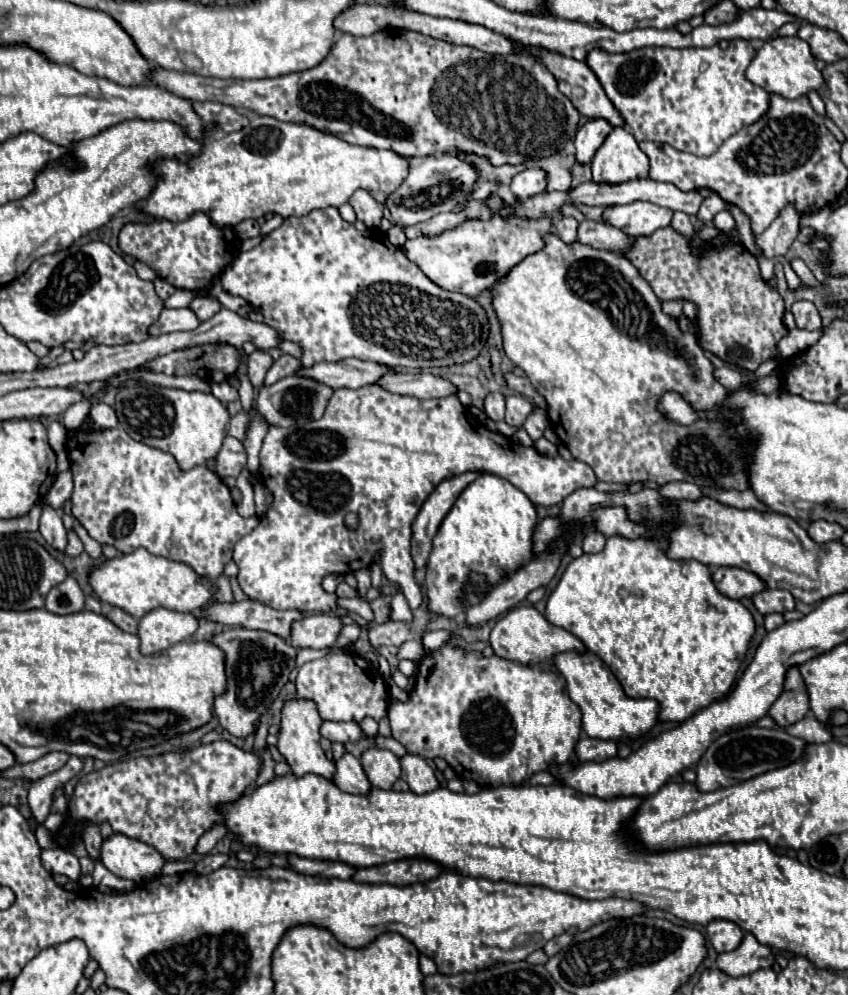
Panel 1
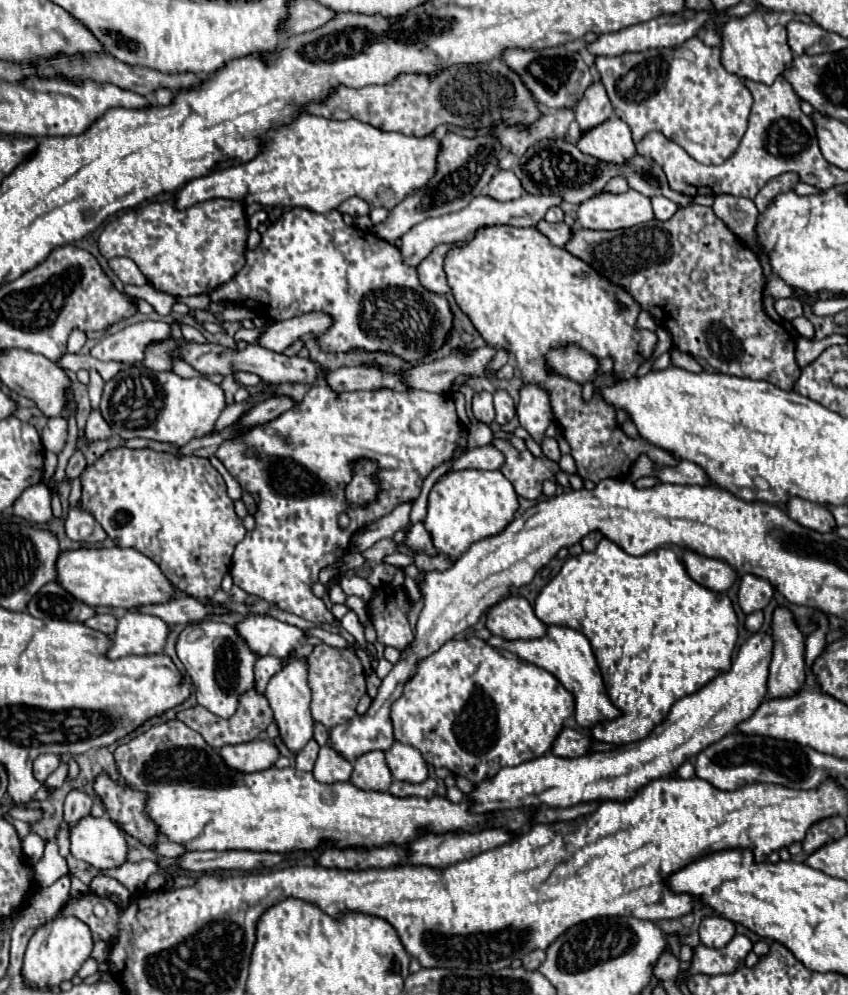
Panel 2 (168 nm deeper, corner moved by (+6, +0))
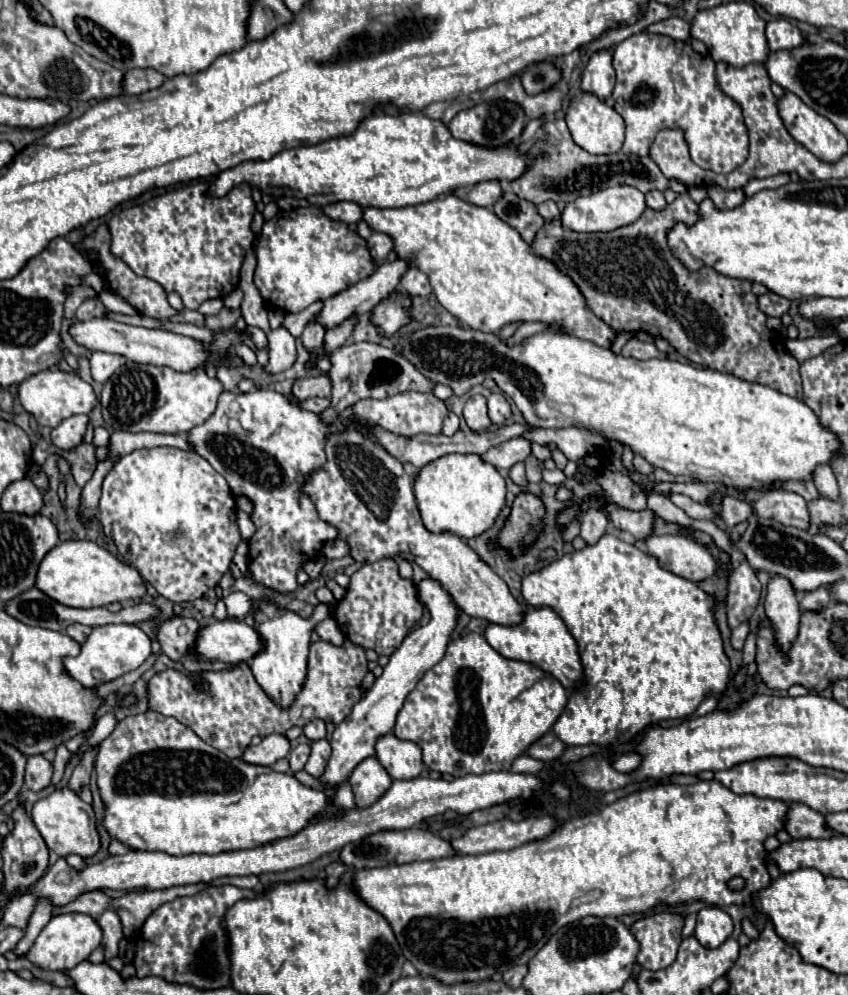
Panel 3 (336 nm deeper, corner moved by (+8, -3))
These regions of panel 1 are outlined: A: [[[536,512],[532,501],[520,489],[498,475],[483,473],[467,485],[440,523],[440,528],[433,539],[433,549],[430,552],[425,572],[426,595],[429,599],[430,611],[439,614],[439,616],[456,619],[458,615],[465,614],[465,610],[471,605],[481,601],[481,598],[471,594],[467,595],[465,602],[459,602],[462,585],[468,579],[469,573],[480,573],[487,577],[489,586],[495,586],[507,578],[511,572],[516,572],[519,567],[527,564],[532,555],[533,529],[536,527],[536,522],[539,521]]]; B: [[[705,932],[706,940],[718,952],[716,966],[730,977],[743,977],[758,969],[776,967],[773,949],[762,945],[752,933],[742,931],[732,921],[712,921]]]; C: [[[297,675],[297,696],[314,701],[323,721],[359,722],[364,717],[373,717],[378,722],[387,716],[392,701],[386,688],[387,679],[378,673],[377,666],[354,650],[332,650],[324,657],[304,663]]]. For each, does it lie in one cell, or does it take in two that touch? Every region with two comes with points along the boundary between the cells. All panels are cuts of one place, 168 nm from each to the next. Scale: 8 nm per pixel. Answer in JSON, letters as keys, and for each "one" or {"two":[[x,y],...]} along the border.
{"A":"one","B":{"two":[[745,932],[737,946],[732,950],[718,954]]},"C":"one"}

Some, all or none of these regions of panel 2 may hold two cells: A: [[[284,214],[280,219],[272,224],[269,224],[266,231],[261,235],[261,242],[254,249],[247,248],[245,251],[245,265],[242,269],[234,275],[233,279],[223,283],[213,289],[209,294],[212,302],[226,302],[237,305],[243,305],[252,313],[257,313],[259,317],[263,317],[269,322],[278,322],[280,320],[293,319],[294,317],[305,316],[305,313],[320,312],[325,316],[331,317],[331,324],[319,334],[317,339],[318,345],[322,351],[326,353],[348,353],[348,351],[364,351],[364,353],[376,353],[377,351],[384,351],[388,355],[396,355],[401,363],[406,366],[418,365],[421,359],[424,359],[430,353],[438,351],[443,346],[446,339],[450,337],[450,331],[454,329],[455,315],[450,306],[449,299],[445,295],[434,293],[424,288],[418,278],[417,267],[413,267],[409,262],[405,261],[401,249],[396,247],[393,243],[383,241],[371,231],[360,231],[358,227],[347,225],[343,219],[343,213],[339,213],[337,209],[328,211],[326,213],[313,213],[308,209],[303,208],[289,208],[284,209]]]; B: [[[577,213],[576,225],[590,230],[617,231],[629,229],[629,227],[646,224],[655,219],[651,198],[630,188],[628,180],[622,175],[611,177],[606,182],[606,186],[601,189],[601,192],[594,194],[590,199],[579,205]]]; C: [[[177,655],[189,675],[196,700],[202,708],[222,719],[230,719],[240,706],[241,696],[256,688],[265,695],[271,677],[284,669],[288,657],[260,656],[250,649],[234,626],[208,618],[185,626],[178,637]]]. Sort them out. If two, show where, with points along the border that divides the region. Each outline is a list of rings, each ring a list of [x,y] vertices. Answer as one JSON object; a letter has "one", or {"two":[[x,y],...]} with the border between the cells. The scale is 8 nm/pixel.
{"A":"one","B":{"two":[[631,188],[619,194],[601,192]]},"C":{"two":[[260,656],[253,668],[255,687]]}}

